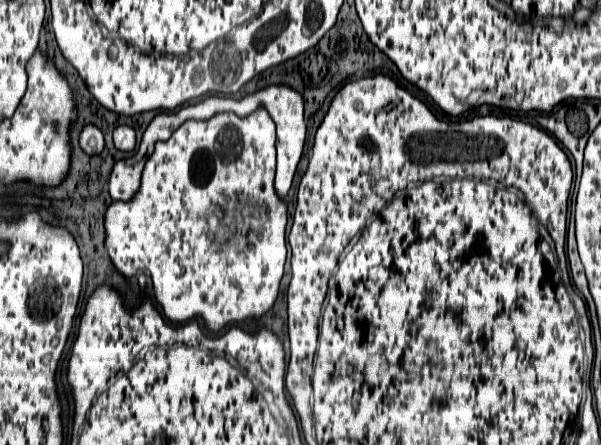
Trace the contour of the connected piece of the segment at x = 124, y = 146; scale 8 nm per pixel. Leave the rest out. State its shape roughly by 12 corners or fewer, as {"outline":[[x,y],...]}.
{"outline":[[130,126],[114,130],[114,146],[130,152],[136,144],[136,134]]}

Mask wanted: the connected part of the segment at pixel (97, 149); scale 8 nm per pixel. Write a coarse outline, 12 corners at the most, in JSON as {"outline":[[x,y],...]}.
{"outline":[[94,124],[80,130],[78,142],[86,154],[104,150],[104,136]]}

